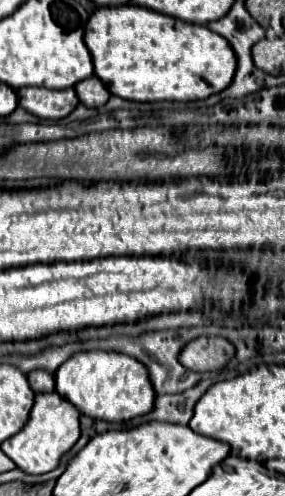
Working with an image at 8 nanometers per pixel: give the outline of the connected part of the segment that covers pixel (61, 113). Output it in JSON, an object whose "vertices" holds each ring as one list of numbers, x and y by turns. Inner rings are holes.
{"vertices":[[25,86,17,90,17,96,21,108,37,114,39,118,51,118,51,120,65,118,79,104,75,88,49,90,43,86]]}

